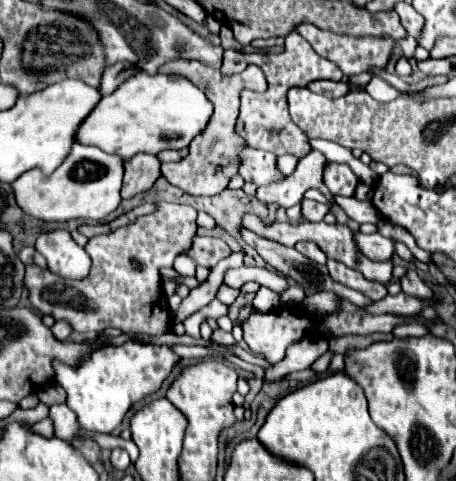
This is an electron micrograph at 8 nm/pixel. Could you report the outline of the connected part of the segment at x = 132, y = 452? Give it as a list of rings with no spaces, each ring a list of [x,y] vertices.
[[[96,435],[94,441],[98,441],[98,445],[100,445],[102,449],[120,448],[128,451],[132,464],[135,464],[139,456],[137,445],[132,440],[122,439],[120,435]]]

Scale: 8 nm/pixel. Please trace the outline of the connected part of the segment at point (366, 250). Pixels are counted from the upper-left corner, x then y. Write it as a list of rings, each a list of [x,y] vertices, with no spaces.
[[[356,233],[356,243],[360,251],[374,261],[388,261],[394,253],[394,241],[388,237],[382,237],[380,233],[374,233],[374,235]]]

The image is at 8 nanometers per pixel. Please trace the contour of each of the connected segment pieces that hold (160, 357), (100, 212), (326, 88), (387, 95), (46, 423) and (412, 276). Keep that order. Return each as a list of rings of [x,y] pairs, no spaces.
[[[128,341],[124,345],[108,345],[94,351],[94,355],[82,367],[68,367],[64,363],[54,363],[56,383],[64,387],[68,401],[66,405],[76,413],[78,425],[92,433],[112,433],[130,407],[156,393],[164,379],[174,371],[180,357],[168,345],[150,345]]]
[[[74,143],[70,155],[66,157],[66,161],[52,175],[44,175],[40,169],[32,169],[32,171],[24,173],[22,177],[18,177],[12,183],[12,187],[14,187],[14,195],[16,195],[18,205],[28,215],[38,217],[42,221],[70,221],[70,219],[78,219],[78,217],[100,221],[108,213],[112,213],[122,201],[120,199],[122,175],[124,175],[124,159],[120,159],[120,155],[108,155],[106,151],[100,151],[100,147]]]
[[[318,79],[308,83],[308,89],[314,93],[320,93],[328,99],[340,99],[350,91],[350,83],[348,81],[326,81],[326,79]]]
[[[376,76],[372,77],[369,88],[365,88],[365,90],[373,99],[383,103],[390,102],[400,95],[400,91]]]
[[[42,419],[40,423],[32,425],[30,431],[36,433],[36,435],[42,435],[42,437],[54,437],[54,427],[52,427],[52,421],[50,419]]]
[[[408,271],[408,273],[400,279],[400,285],[402,285],[402,291],[404,291],[406,295],[418,297],[418,299],[428,299],[433,296],[430,287],[416,275],[416,271]]]

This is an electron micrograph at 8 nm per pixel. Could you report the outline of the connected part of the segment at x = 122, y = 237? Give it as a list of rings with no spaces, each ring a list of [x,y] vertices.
[[[160,201],[154,213],[138,217],[132,225],[92,237],[84,247],[92,259],[92,271],[82,281],[60,279],[36,263],[26,265],[24,285],[30,291],[32,307],[42,315],[52,315],[56,321],[66,319],[80,333],[102,333],[110,327],[124,333],[174,333],[160,269],[172,267],[174,259],[192,247],[198,229],[196,213],[190,205]]]

